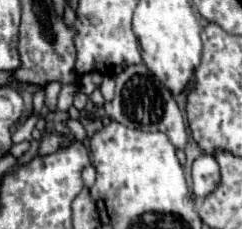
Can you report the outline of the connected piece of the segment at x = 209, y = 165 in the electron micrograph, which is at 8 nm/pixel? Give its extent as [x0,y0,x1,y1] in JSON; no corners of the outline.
[193,155,219,199]

